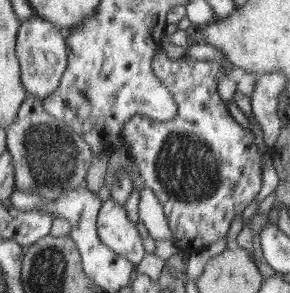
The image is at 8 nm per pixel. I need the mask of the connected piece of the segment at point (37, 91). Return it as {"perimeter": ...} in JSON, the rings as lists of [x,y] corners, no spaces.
{"perimeter":[[[38,16],[24,20],[19,29],[19,42],[16,50],[19,53],[19,65],[22,67],[22,81],[28,96],[43,100],[50,97],[59,88],[60,80],[66,70],[67,40],[60,34],[54,24],[45,22]]]}

